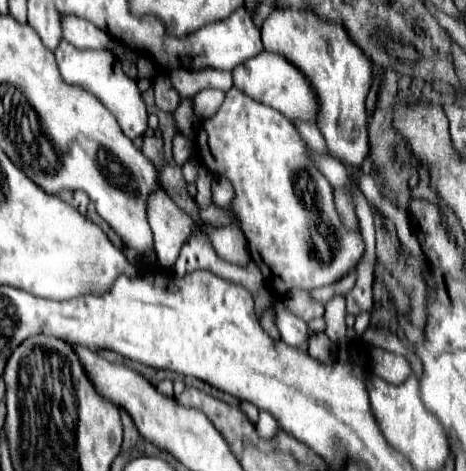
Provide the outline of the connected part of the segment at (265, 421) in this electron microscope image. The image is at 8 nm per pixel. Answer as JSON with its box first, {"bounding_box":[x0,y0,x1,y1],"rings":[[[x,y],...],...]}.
{"bounding_box":[255,410,281,440],"rings":[[[259,410],[259,418],[257,418],[255,428],[257,428],[257,434],[265,440],[271,440],[281,430],[277,420],[273,420],[273,416],[269,416],[269,412],[261,412],[261,410]]]}

